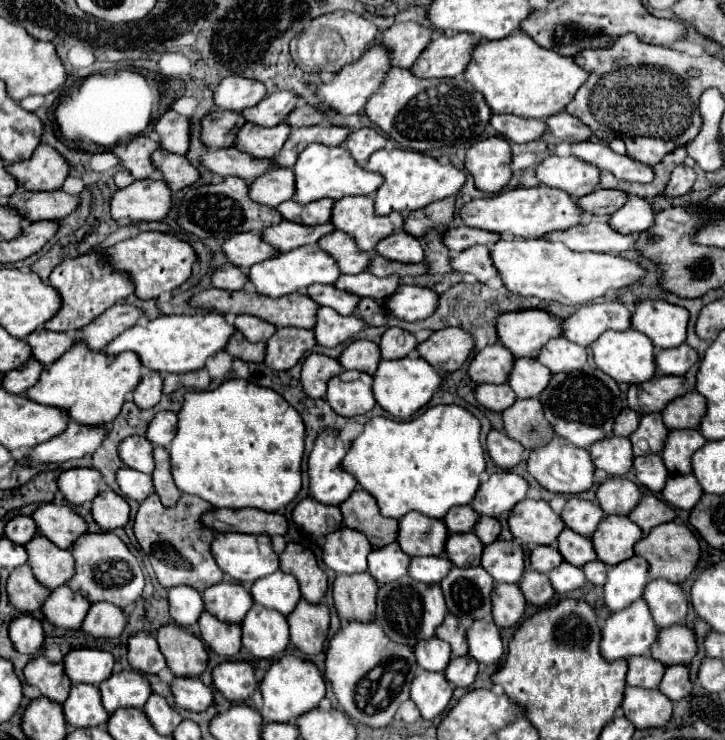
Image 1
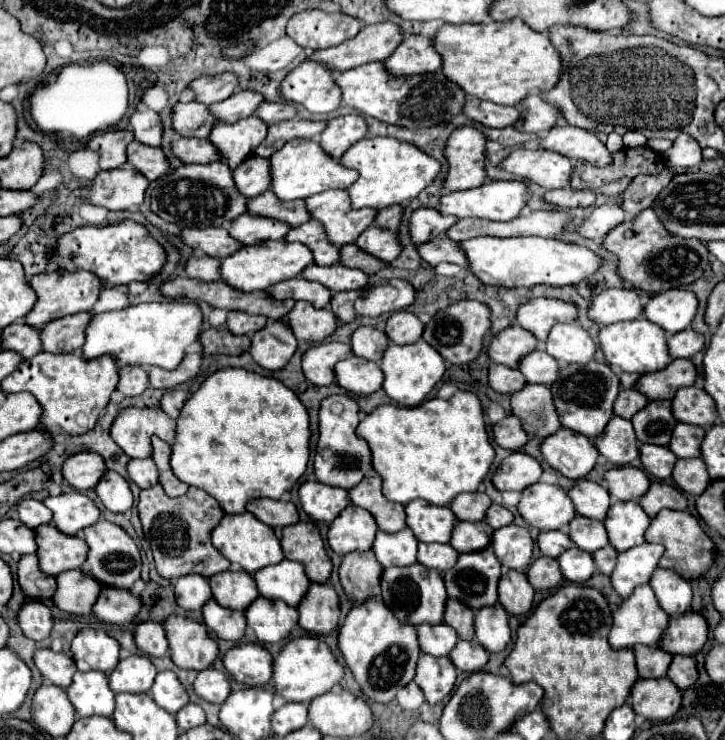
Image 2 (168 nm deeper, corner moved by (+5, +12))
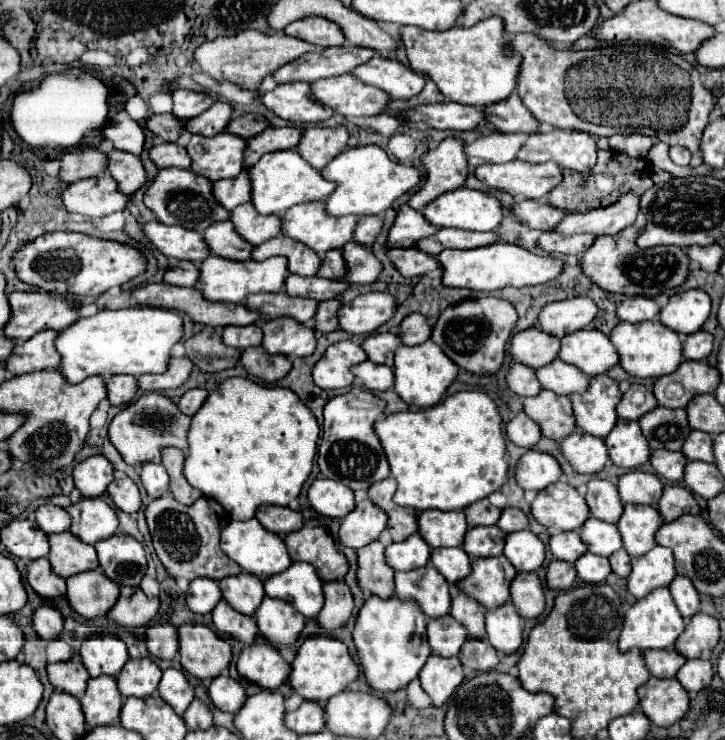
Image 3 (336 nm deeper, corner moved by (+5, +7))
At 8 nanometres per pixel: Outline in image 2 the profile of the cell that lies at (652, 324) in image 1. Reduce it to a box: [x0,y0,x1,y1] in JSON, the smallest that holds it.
[643,288,697,334]

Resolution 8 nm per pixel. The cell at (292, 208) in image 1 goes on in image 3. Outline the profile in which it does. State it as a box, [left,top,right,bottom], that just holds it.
[231,203,279,245]

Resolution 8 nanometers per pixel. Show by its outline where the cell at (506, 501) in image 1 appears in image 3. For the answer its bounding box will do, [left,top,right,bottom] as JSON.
[517,449,561,491]

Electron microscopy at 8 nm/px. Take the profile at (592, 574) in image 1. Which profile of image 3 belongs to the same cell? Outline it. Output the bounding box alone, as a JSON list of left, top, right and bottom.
[609,549,631,577]

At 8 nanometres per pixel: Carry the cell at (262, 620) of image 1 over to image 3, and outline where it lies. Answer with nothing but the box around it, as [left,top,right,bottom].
[255,597,305,645]

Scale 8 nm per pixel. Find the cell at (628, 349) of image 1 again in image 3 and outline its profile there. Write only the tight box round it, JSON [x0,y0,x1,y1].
[611,319,683,377]

